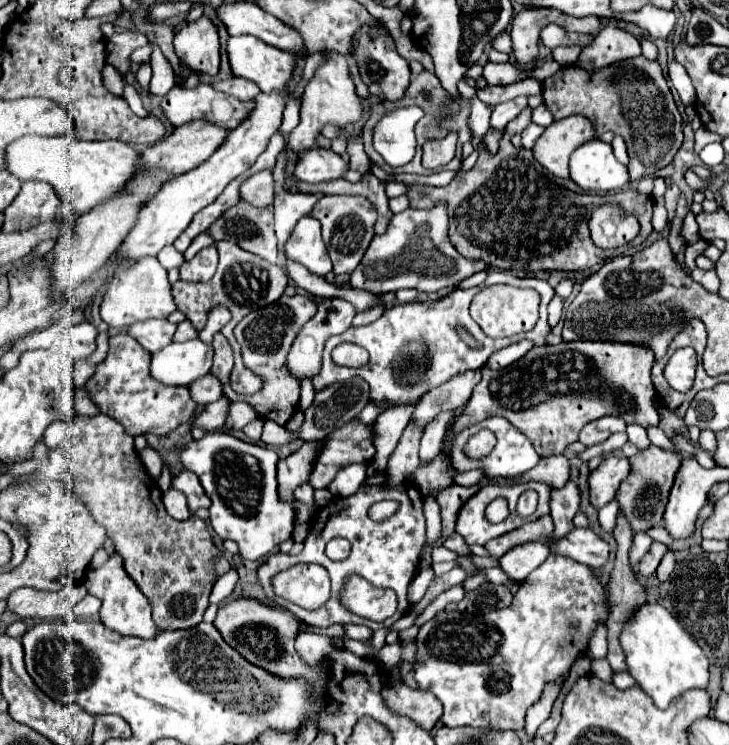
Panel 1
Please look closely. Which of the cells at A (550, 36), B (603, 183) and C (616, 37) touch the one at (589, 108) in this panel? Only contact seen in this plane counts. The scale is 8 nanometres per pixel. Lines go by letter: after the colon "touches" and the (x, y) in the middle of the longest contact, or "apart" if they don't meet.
A: apart
B: touches (628, 174)
C: touches (603, 67)

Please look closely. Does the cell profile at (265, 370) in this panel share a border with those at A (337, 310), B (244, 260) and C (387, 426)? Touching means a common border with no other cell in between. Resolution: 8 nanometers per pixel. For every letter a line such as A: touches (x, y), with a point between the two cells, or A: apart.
A: touches (294, 340)
B: touches (253, 310)
C: apart

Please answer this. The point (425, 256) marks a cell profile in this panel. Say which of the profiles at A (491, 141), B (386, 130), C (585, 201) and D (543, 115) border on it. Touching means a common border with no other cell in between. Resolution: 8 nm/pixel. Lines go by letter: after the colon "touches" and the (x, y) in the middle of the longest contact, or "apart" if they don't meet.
A: apart
B: apart
C: touches (448, 233)
D: apart

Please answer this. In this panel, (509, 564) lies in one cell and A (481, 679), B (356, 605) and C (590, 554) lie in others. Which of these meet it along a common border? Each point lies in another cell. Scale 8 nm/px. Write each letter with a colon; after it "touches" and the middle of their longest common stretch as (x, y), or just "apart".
A: touches (534, 569)
B: apart
C: touches (548, 546)

